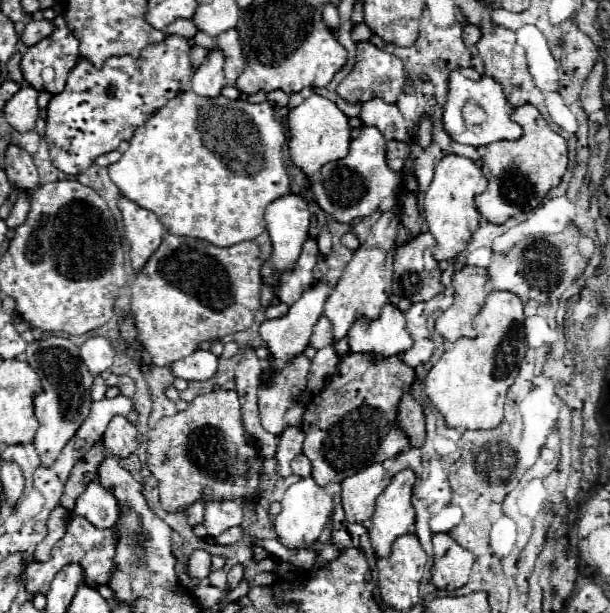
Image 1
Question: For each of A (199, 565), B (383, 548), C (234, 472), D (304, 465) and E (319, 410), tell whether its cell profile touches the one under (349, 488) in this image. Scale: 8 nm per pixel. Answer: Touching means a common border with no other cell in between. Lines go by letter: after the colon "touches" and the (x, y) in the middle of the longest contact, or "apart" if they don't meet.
A: apart
B: touches (375, 501)
C: apart
D: apart
E: touches (360, 469)

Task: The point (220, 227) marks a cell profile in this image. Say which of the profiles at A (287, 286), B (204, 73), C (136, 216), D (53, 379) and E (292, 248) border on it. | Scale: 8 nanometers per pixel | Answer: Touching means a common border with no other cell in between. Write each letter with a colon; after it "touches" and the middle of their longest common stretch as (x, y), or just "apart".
A: apart
B: touches (202, 96)
C: touches (147, 209)
D: apart
E: touches (266, 208)

